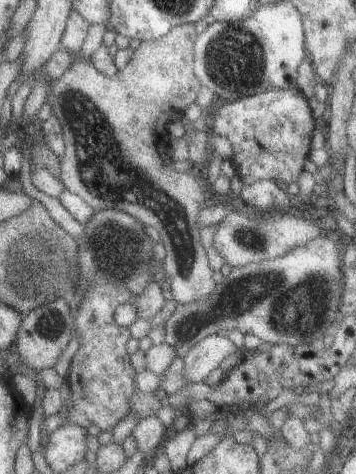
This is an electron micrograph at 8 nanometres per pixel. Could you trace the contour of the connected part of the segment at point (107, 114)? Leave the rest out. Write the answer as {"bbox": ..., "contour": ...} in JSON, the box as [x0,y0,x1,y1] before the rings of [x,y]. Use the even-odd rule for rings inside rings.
{"bbox":[50,24,215,304],"contour":[[[180,24],[174,26],[168,33],[165,33],[157,40],[142,40],[138,47],[134,49],[129,61],[114,72],[110,77],[102,75],[99,71],[94,69],[91,63],[86,63],[84,59],[72,59],[70,66],[65,69],[58,77],[58,79],[50,82],[50,88],[53,97],[52,111],[56,119],[61,125],[61,134],[63,137],[63,152],[59,157],[59,174],[57,175],[64,190],[68,190],[71,194],[82,198],[82,201],[89,205],[92,209],[107,210],[115,209],[122,213],[127,213],[132,219],[140,222],[143,226],[150,225],[156,229],[161,237],[165,249],[165,255],[162,263],[159,265],[165,276],[169,279],[170,293],[178,304],[185,304],[188,302],[204,301],[213,292],[215,288],[214,280],[212,280],[212,270],[210,269],[204,248],[199,242],[199,227],[196,225],[196,216],[199,209],[204,207],[204,193],[200,188],[202,184],[202,177],[194,175],[190,172],[178,173],[174,170],[172,161],[169,156],[165,154],[166,151],[166,134],[167,124],[177,118],[182,118],[183,111],[195,101],[201,83],[193,74],[193,41],[197,33],[194,25]]]}

